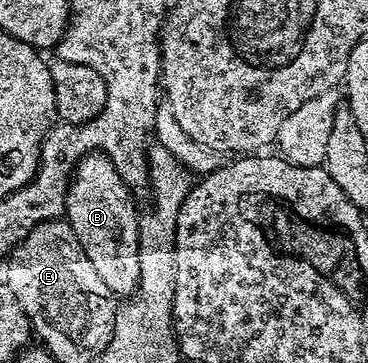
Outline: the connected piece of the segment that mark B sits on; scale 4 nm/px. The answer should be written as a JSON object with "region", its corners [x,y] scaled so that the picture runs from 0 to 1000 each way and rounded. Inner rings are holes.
{"region":[[[228,424],[204,455],[182,512],[177,606],[198,628],[231,705],[264,738],[304,813],[359,810],[378,782],[378,603],[359,515],[334,499],[293,424]]]}

